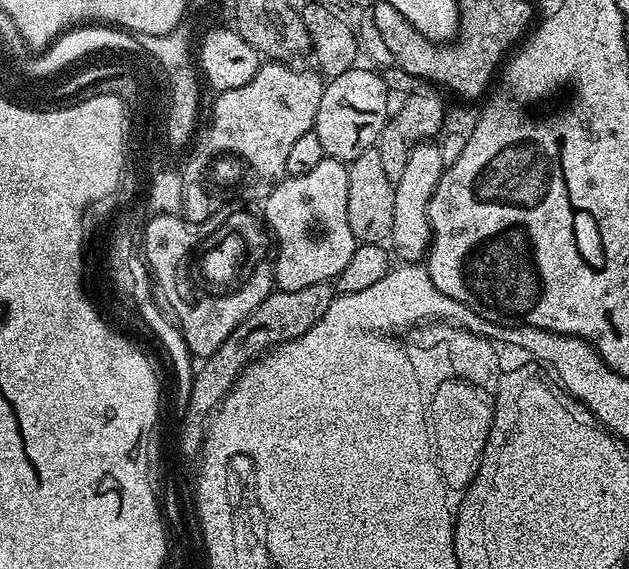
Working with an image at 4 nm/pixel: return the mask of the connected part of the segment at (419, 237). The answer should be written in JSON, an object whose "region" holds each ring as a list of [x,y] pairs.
{"region":[[[423,140],[412,145],[401,176],[394,179],[393,232],[389,242],[393,250],[395,245],[394,253],[399,253],[404,263],[415,264],[426,259],[427,251],[431,249],[431,221],[427,209],[444,169],[438,145],[434,141]]]}

